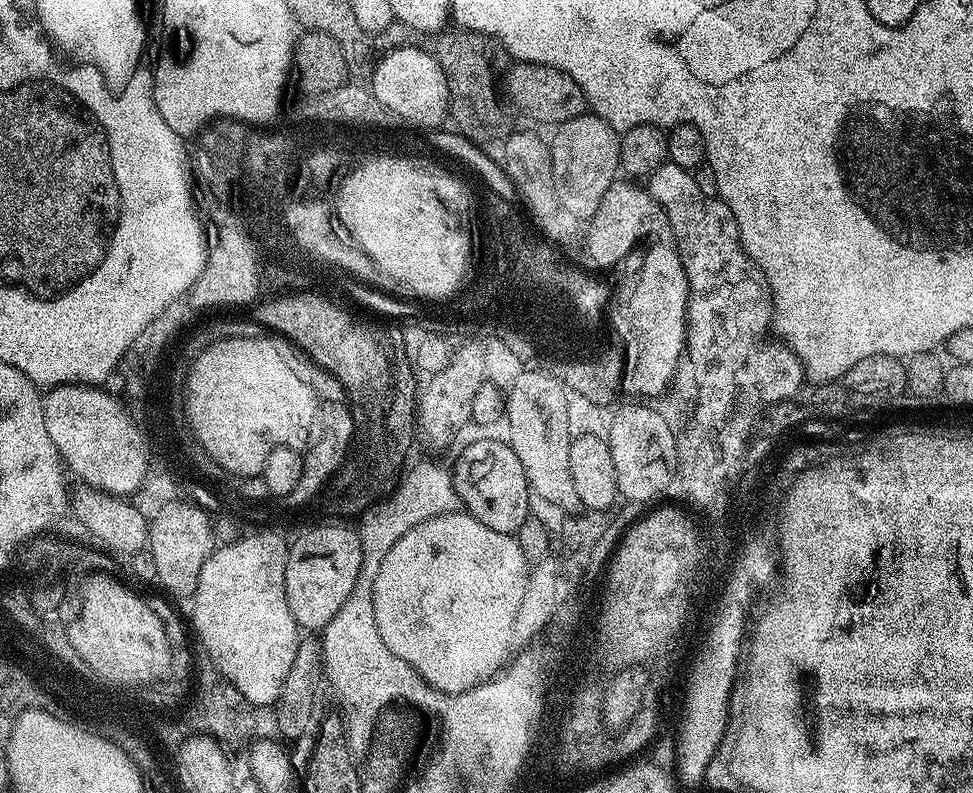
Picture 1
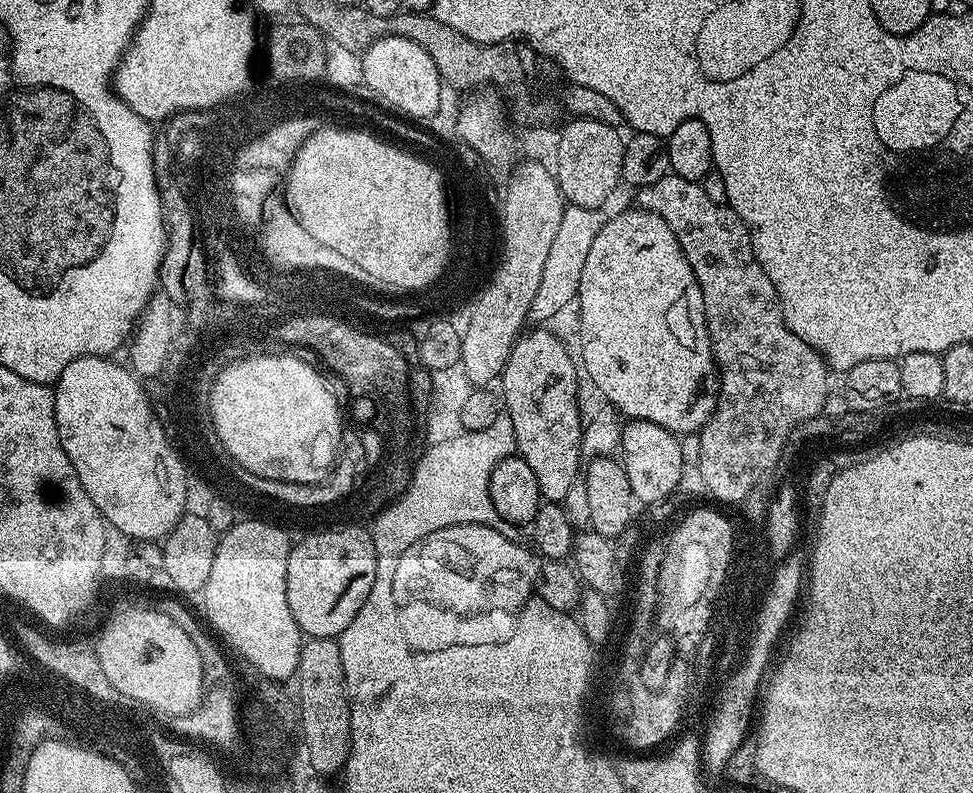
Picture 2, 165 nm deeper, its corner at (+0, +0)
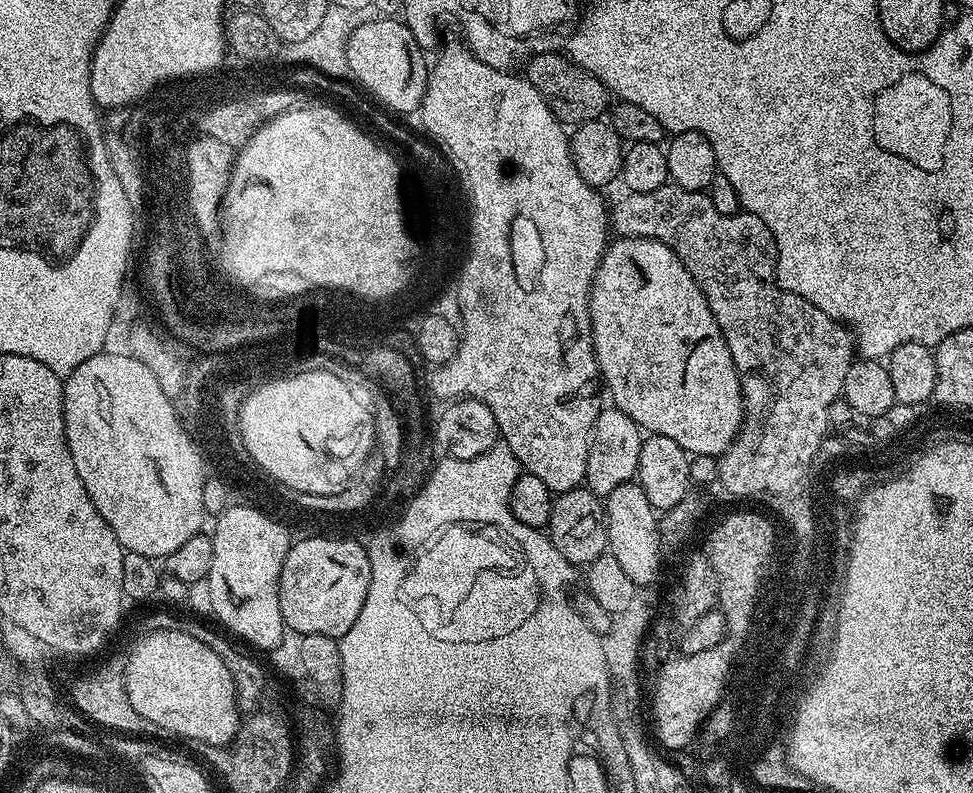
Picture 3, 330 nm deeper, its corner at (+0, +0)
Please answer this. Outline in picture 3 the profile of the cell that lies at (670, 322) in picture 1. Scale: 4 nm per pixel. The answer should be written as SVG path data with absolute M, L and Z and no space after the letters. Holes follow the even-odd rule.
M622 236L613 239L604 249L604 257L596 267L596 276L592 280L592 296L588 299L588 313L592 319L592 345L596 351L596 361L600 367L600 379L606 392L612 395L611 403L619 408L643 430L654 436L674 438L682 450L696 456L712 456L718 458L734 442L744 421L744 395L740 389L740 371L734 366L734 358L730 354L730 346L726 346L726 338L720 332L718 322L690 270L684 268L684 263L662 242L654 238L641 236Z

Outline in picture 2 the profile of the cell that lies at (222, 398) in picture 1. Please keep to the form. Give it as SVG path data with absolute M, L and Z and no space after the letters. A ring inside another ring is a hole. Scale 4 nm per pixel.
M278 355L248 356L226 365L218 373L208 402L212 428L225 450L246 471L263 479L322 485L331 476L341 455L346 425L340 421L340 408L327 382L306 361L296 356Z

